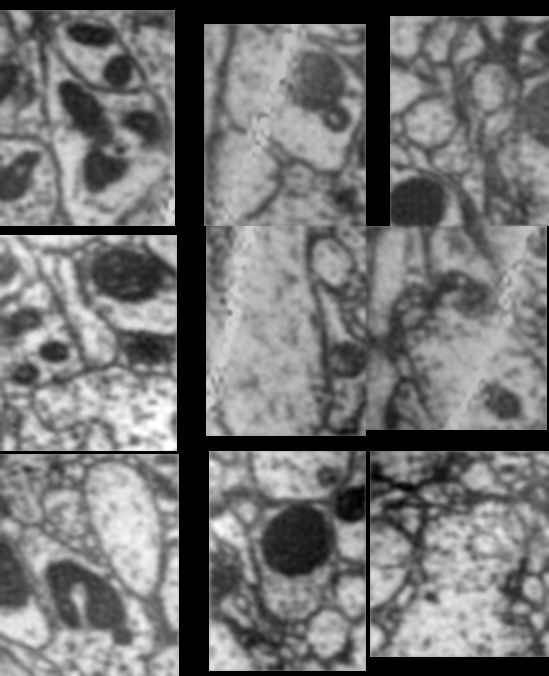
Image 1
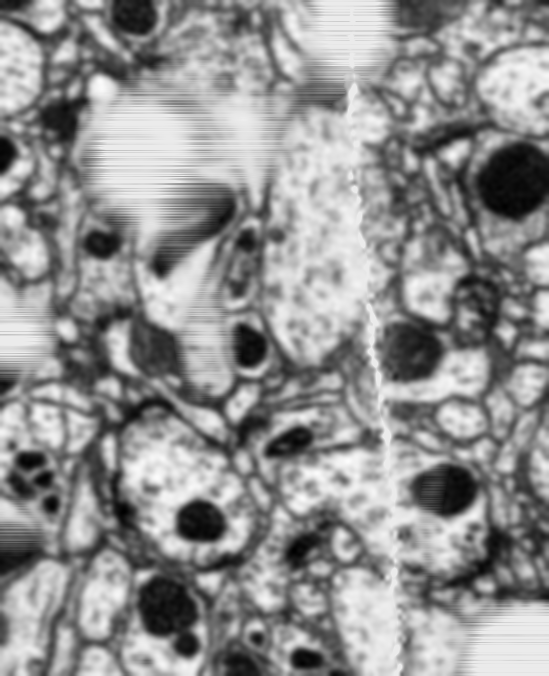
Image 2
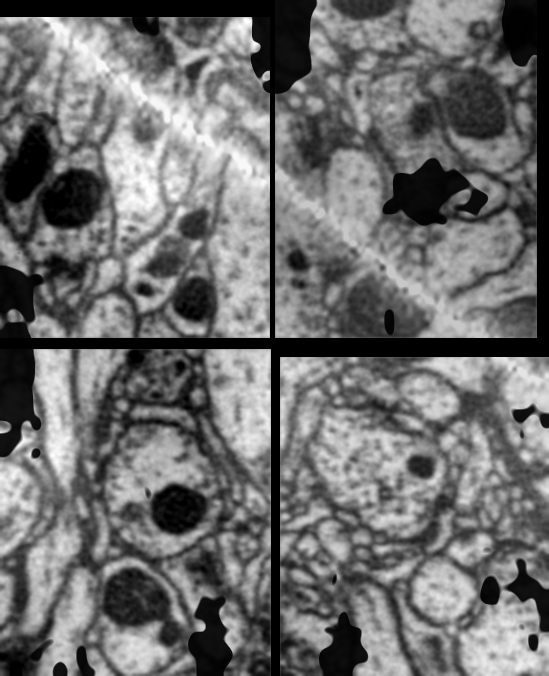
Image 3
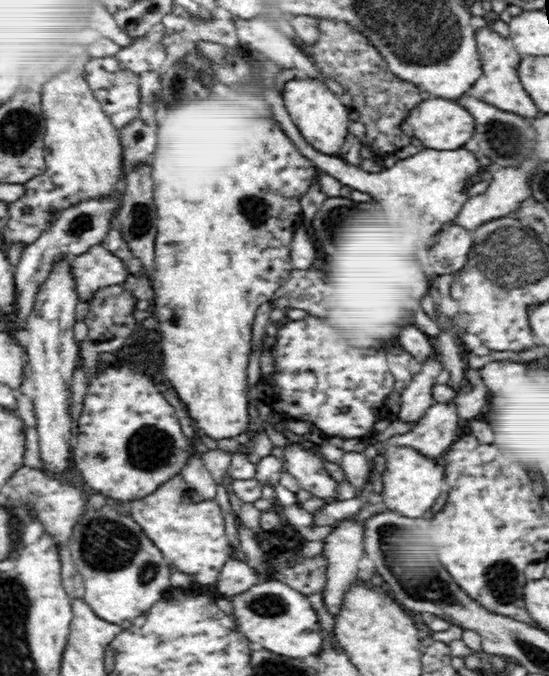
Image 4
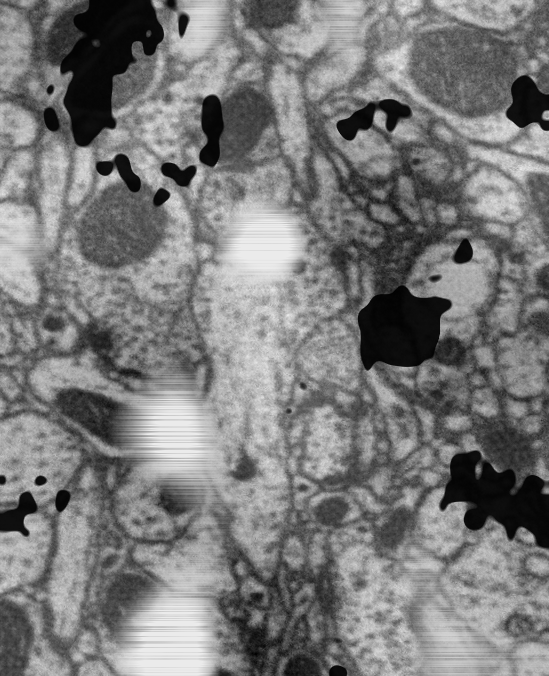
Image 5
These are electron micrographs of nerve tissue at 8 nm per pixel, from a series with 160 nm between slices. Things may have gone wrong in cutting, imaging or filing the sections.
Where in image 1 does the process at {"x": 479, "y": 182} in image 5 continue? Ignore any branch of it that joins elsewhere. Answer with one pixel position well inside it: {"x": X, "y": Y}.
{"x": 328, "y": 632}

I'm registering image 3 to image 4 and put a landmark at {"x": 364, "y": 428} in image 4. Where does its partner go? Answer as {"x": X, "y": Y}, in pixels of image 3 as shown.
{"x": 405, "y": 519}

